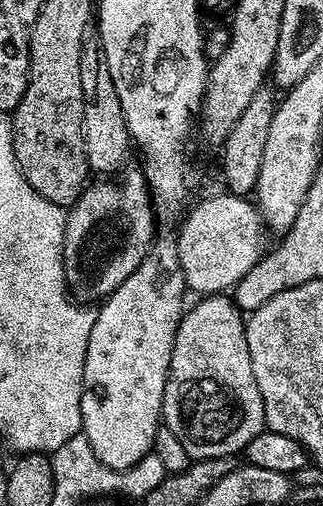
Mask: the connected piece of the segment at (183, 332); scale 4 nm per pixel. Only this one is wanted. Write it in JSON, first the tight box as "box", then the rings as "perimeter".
{"box":[161,293,265,460],"perimeter":[[[226,293],[208,294],[198,299],[199,303],[195,307],[188,309],[183,315],[183,319],[179,321],[177,328],[177,336],[173,344],[173,352],[171,353],[171,363],[169,364],[169,372],[167,373],[167,383],[165,384],[165,392],[163,393],[163,409],[161,411],[162,421],[171,429],[171,434],[177,441],[183,445],[183,450],[188,454],[188,459],[198,460],[200,458],[229,458],[246,451],[249,440],[253,440],[253,436],[257,436],[265,428],[265,408],[261,400],[261,392],[257,388],[257,376],[253,376],[253,360],[249,360],[249,340],[247,339],[247,323],[245,321],[244,311],[235,305],[234,297],[228,296]]]}

